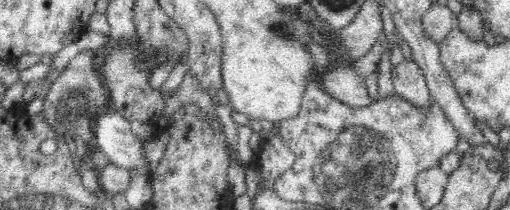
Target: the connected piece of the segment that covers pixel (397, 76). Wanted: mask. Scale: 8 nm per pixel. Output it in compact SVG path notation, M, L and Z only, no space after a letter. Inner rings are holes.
M397 55L391 68L391 80L396 94L418 108L428 108L434 101L430 96L423 70L414 61L406 61Z

